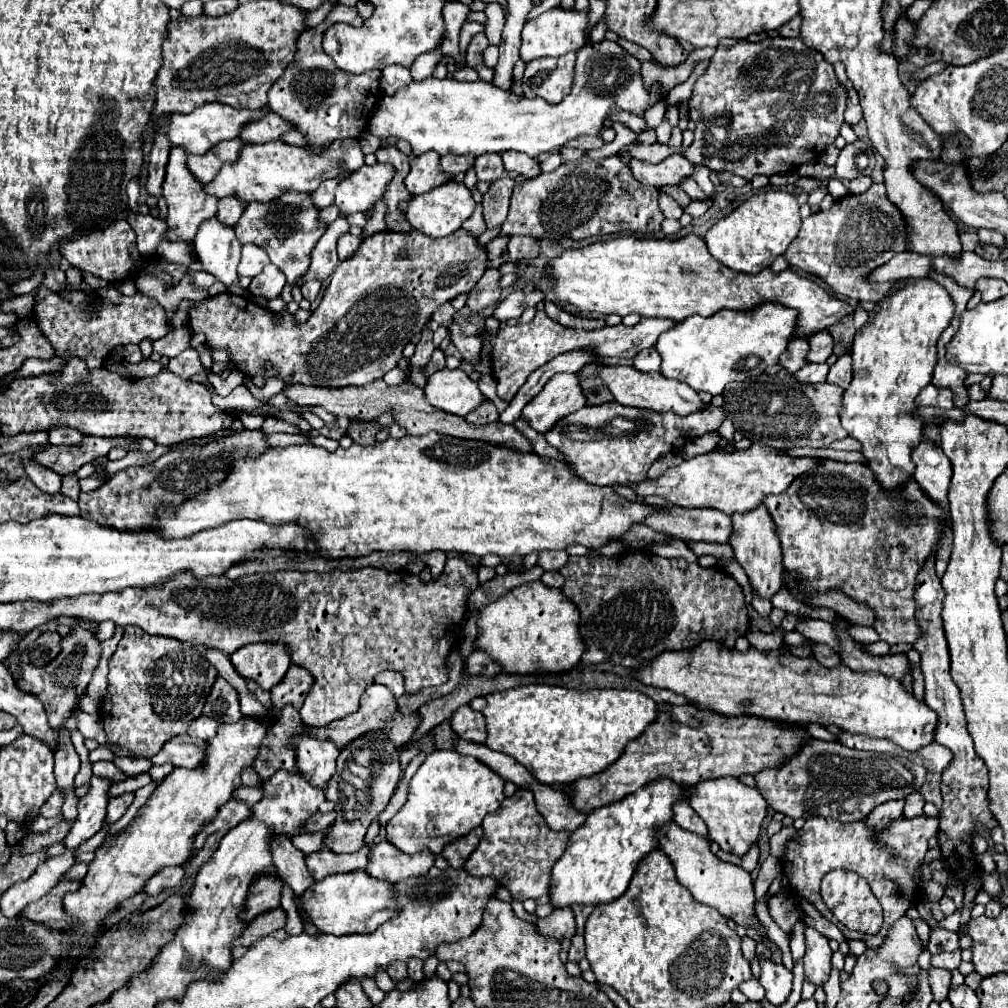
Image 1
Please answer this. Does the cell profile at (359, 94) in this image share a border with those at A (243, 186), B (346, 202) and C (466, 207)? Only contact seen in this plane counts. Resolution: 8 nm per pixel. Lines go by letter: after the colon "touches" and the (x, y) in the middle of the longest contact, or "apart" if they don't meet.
A: touches (330, 143)
B: apart
C: apart

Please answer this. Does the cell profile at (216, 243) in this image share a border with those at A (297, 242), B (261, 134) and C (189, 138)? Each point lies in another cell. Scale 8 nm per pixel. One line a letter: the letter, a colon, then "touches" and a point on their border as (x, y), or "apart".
A: touches (236, 236)
B: apart
C: apart

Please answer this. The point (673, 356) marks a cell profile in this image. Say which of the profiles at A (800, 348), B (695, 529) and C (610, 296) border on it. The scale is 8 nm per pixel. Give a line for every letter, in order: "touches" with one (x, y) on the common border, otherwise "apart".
A: touches (786, 349)
B: apart
C: touches (747, 310)

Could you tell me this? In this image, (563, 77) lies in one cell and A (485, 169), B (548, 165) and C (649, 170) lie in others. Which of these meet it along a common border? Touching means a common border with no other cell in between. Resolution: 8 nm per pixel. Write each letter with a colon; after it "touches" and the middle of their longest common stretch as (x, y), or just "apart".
A: apart
B: apart
C: apart

